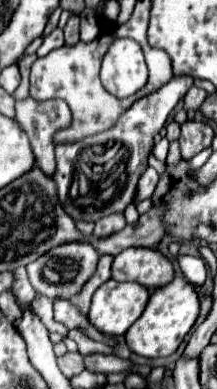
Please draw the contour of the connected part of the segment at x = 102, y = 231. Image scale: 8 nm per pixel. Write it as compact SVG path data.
M115 213L113 217L103 217L101 221L95 223L93 235L95 235L95 237L109 237L109 235L121 231L123 227L125 227L125 217L123 217L123 213Z

